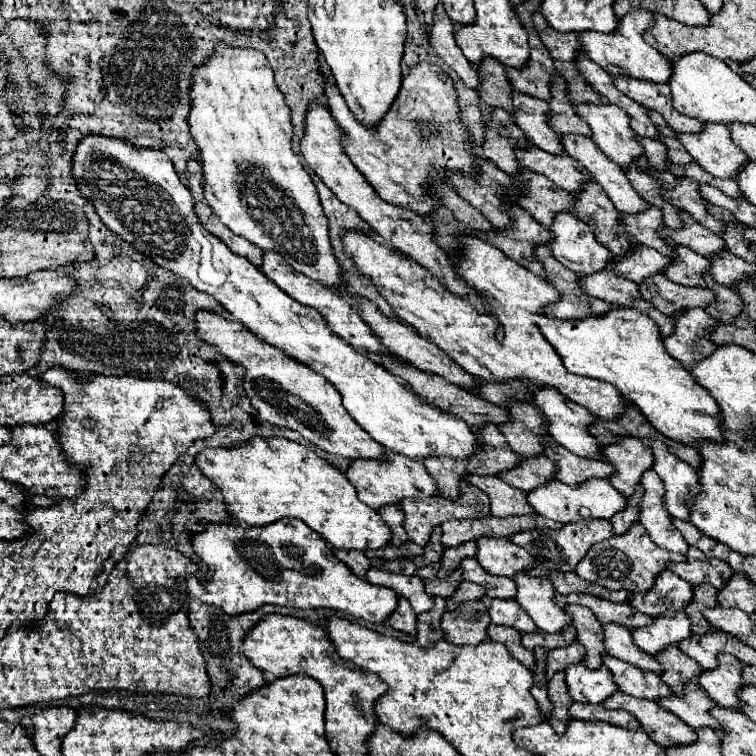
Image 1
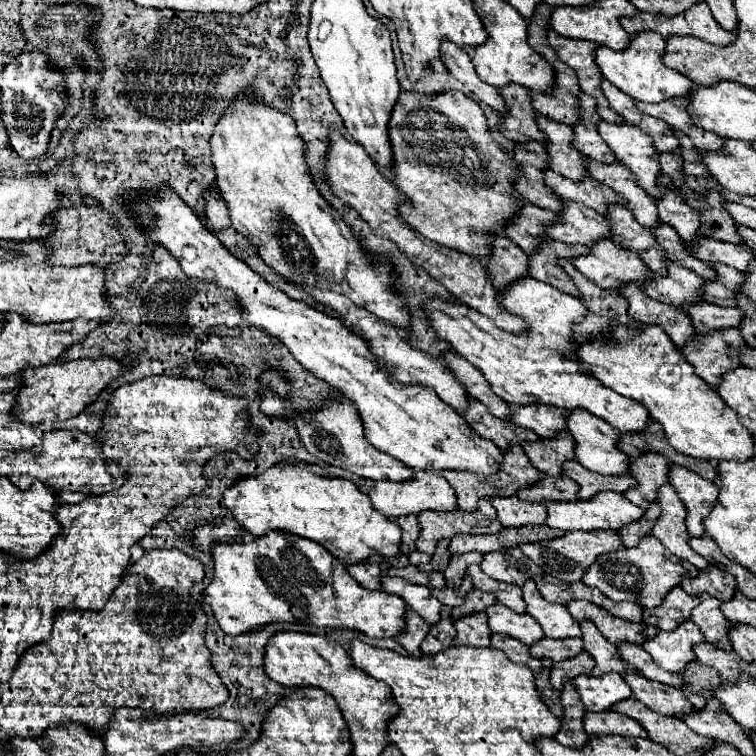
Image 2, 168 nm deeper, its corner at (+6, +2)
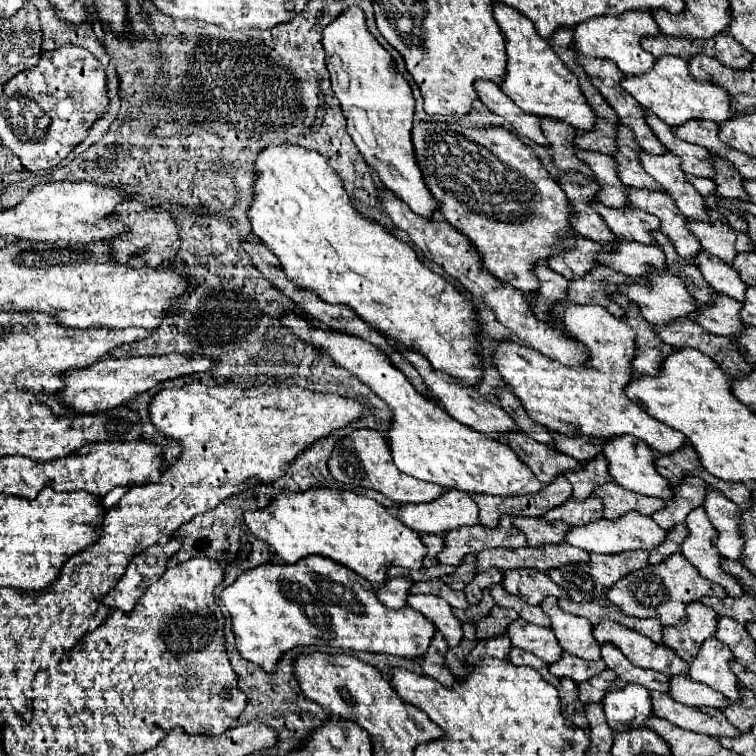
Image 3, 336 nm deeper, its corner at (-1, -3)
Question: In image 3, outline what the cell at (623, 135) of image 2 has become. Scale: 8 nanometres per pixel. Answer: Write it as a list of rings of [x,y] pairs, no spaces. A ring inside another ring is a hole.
[[[638,150],[638,158],[642,168],[662,186],[662,190],[674,200],[676,208],[686,218],[708,218],[706,204],[694,186],[688,184],[686,174],[680,170],[680,158],[676,154],[650,154],[646,150]]]

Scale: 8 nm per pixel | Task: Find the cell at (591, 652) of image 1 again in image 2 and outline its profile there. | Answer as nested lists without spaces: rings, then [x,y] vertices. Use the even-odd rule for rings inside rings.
[[[581,621],[581,631],[583,631],[583,643],[585,651],[595,659],[595,669],[591,675],[601,677],[605,673],[639,673],[633,669],[633,665],[627,665],[617,647],[613,647],[605,637],[601,637],[601,631],[591,623],[591,621]]]

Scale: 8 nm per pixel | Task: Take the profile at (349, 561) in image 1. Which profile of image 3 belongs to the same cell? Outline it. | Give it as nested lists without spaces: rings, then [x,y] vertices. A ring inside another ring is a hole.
[[[400,576],[400,578],[386,580],[374,592],[378,594],[376,598],[380,598],[380,602],[384,602],[388,608],[402,608],[406,604],[404,598],[408,596],[408,586],[412,586],[412,578],[410,576]]]

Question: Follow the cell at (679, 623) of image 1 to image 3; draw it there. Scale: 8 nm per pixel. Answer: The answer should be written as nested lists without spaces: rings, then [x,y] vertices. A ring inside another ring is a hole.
[[[708,638],[698,654],[688,662],[688,678],[722,692],[726,698],[740,698],[736,692],[738,680],[728,666],[730,660],[732,652],[728,646],[716,638]]]

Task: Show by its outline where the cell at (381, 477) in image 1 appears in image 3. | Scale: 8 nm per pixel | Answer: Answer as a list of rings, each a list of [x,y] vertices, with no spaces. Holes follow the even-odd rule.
[[[448,490],[432,502],[400,504],[398,518],[418,534],[442,534],[460,526],[478,524],[478,506],[468,492]]]

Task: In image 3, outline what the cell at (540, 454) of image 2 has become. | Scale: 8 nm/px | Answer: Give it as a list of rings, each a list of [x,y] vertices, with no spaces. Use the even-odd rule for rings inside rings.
[[[602,454],[582,462],[580,466],[582,468],[578,468],[578,470],[564,472],[564,476],[572,484],[572,498],[576,498],[576,500],[586,498],[588,494],[592,494],[594,486],[610,482],[610,478],[608,478],[608,460]]]

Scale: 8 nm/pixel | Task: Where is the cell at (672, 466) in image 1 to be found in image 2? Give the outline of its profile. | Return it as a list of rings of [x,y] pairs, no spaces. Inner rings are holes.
[[[671,465],[669,481],[687,507],[689,533],[693,537],[703,537],[705,529],[703,529],[701,521],[711,513],[713,505],[717,503],[719,487],[715,483],[699,477],[697,473],[693,473],[685,467],[679,467],[679,465]]]

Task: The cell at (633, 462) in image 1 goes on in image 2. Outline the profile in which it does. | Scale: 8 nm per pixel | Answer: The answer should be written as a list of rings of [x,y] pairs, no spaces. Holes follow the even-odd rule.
[[[647,453],[631,461],[631,475],[639,481],[637,489],[629,489],[625,497],[641,509],[657,501],[657,489],[669,483],[669,459],[657,453]]]

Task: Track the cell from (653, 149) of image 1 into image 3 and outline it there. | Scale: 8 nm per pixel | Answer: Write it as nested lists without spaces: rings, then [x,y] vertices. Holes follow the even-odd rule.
[[[688,176],[688,182],[702,194],[702,196],[708,196],[708,194],[716,194],[716,190],[714,190],[714,182],[712,180],[708,180],[708,178],[696,178],[696,176]]]

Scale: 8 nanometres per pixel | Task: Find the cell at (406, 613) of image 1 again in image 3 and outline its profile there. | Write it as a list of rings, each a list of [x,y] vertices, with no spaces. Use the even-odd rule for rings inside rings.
[[[436,630],[434,638],[432,638],[432,642],[428,646],[428,652],[424,654],[424,658],[420,658],[420,666],[422,666],[422,670],[424,670],[426,676],[436,678],[444,686],[452,686],[454,676],[444,666],[446,648],[448,648],[448,644],[446,644],[444,636],[440,634],[440,630]]]

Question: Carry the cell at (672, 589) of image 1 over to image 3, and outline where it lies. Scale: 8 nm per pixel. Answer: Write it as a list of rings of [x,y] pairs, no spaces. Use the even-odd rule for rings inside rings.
[[[690,602],[686,606],[686,616],[682,622],[678,622],[676,626],[664,626],[662,642],[674,648],[680,658],[688,662],[688,658],[696,654],[700,642],[714,636],[716,616],[718,614],[710,606],[704,606],[702,602]]]

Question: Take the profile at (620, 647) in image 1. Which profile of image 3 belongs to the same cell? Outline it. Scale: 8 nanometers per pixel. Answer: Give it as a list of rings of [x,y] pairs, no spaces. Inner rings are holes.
[[[670,676],[668,680],[670,690],[668,694],[682,704],[688,706],[710,706],[710,708],[720,708],[724,706],[724,702],[728,702],[724,698],[724,694],[704,686],[704,684],[696,684],[692,680],[688,680],[688,676]]]

